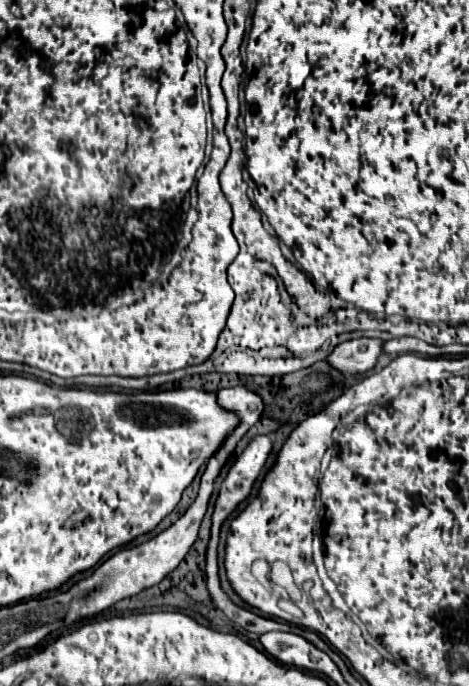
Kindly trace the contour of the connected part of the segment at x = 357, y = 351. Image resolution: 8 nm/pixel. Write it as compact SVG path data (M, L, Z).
M356 338L344 344L338 344L330 354L328 362L346 374L368 372L376 366L378 356L382 354L384 340L380 338Z

